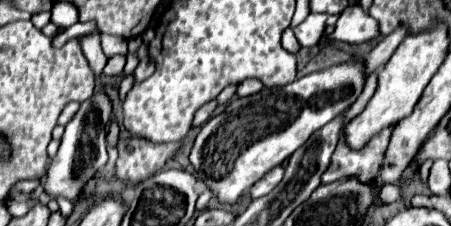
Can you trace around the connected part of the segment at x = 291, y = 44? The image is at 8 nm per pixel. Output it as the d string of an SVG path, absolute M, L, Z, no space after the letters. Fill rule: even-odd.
M286 28L286 30L284 30L284 34L282 34L282 44L284 44L284 48L286 48L288 52L292 52L292 54L296 54L296 52L300 50L300 44L298 44L292 28Z

